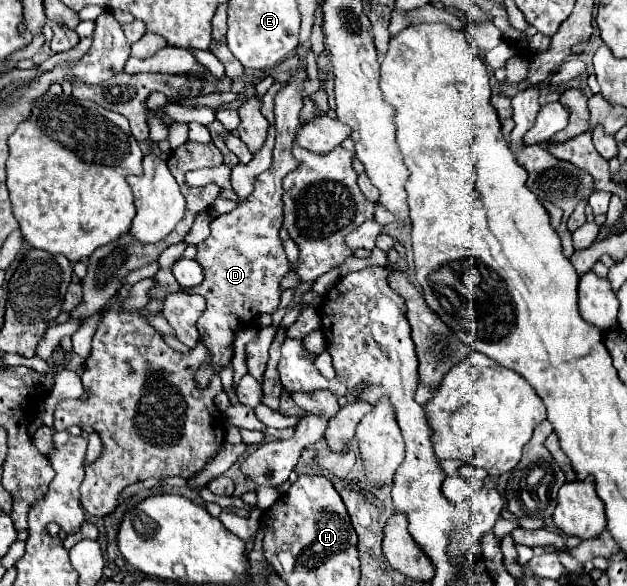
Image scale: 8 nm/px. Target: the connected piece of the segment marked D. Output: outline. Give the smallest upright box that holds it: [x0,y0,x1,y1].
[189,71,305,387]

